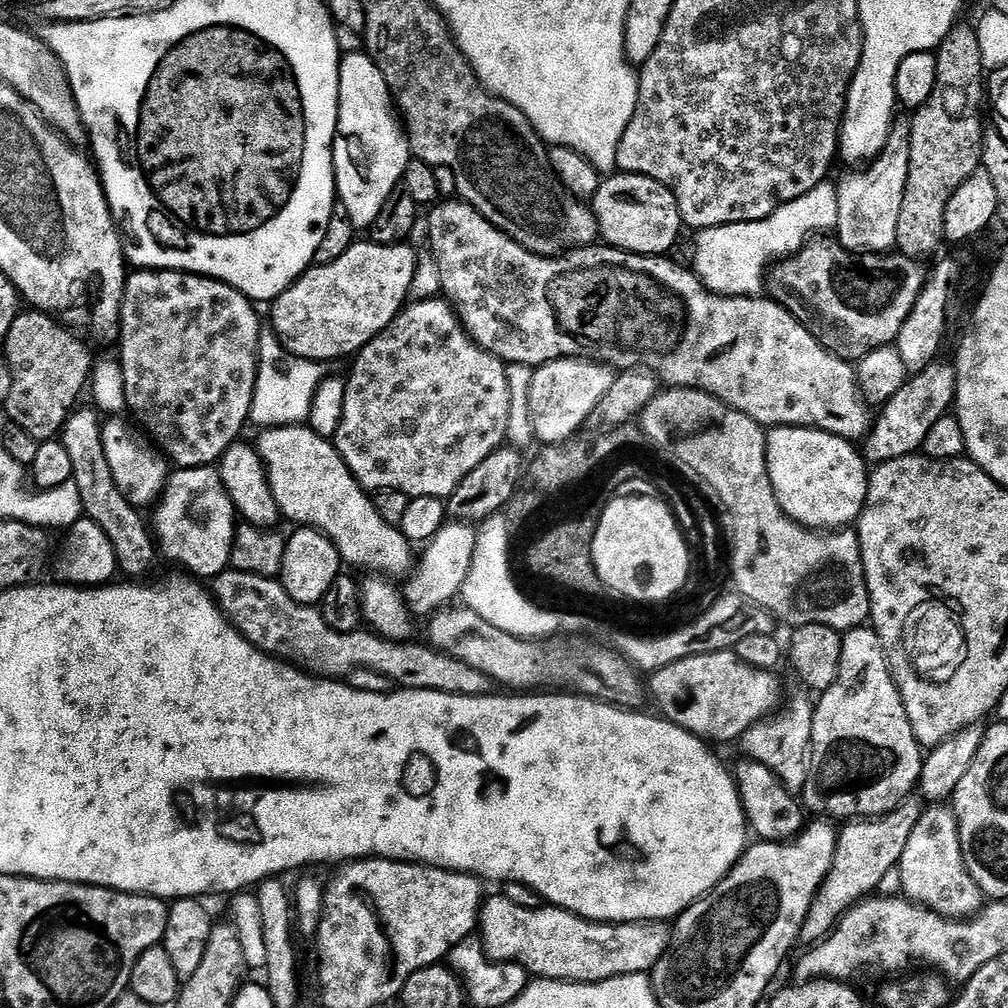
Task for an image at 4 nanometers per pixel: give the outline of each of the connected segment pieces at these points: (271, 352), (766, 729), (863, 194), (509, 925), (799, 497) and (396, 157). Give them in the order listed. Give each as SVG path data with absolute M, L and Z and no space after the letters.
M264 334L260 338L260 363L256 370L256 393L252 399L251 423L261 424L261 429L286 428L300 426L309 419L312 400L316 391L326 377L325 365L314 360L300 360L297 356L291 356L285 348L280 347L275 335Z
M796 700L792 704L788 716L777 715L775 718L765 718L759 724L748 729L738 741L739 747L744 747L743 755L747 759L766 766L766 770L770 770L780 779L786 791L793 794L803 793L806 786L808 758L812 746L813 711L811 703Z
M898 112L893 115L892 119L892 126L891 132L887 136L886 146L883 150L879 153L879 155L873 161L871 165L872 168L872 180L869 184L867 178L856 172L854 174L848 175L842 182L839 181L838 190L839 190L839 218L838 222L836 223L836 238L840 241L840 244L843 245L845 249L848 251L855 251L855 252L871 252L874 254L882 254L888 251L891 251L896 245L896 238L897 238L897 226L898 226L898 217L901 213L901 204L902 198L905 197L905 188L906 188L906 178L909 177L909 162L910 162L910 144L909 139L912 137L912 116L906 112Z
M502 894L489 895L479 910L478 936L484 945L484 953L493 962L521 964L529 977L541 980L566 980L570 984L600 984L603 980L629 976L639 972L651 973L652 967L668 949L670 928L664 922L641 922L639 924L602 924L584 920L567 912L565 908L541 906L527 908L514 906Z
M776 426L767 433L768 473L776 501L791 520L813 530L840 530L859 521L868 493L869 465L851 440L843 440L819 428Z
M364 50L345 55L340 61L340 109L332 157L336 171L336 194L347 223L349 220L356 228L371 229L374 218L378 218L382 206L386 206L386 198L390 198L390 194L397 191L403 181L404 171L413 154L401 121L394 111L394 101L388 93L386 78L382 78L382 70L378 70Z

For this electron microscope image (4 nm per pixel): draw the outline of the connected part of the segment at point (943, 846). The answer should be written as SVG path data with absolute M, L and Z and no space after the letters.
M928 806L921 811L918 826L902 850L898 865L900 888L905 897L912 903L928 908L931 912L943 916L949 922L961 922L976 915L985 907L984 891L970 878L962 862L960 835L956 825L956 813L948 806Z

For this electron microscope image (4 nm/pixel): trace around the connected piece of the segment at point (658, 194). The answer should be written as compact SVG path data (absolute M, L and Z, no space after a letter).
M620 172L601 179L598 194L594 194L590 207L600 227L600 240L624 252L637 252L643 256L671 253L682 229L678 202L672 191L654 178L633 172Z

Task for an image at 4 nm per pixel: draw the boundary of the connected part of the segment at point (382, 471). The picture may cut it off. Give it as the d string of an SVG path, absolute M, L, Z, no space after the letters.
M439 299L420 300L417 304L409 303L384 330L357 352L351 361L353 363L352 373L346 376L342 418L334 437L334 443L340 452L340 457L344 459L346 466L352 472L352 477L366 490L389 488L405 492L409 498L415 496L446 498L450 494L454 494L458 482L462 482L462 478L466 478L466 474L470 474L470 470L474 470L474 466L478 466L478 462L482 462L482 458L486 458L505 443L507 416L511 406L505 361L499 360L485 348L478 347L471 336L465 332L464 325L460 323L460 317L457 316L451 303L447 299Z

